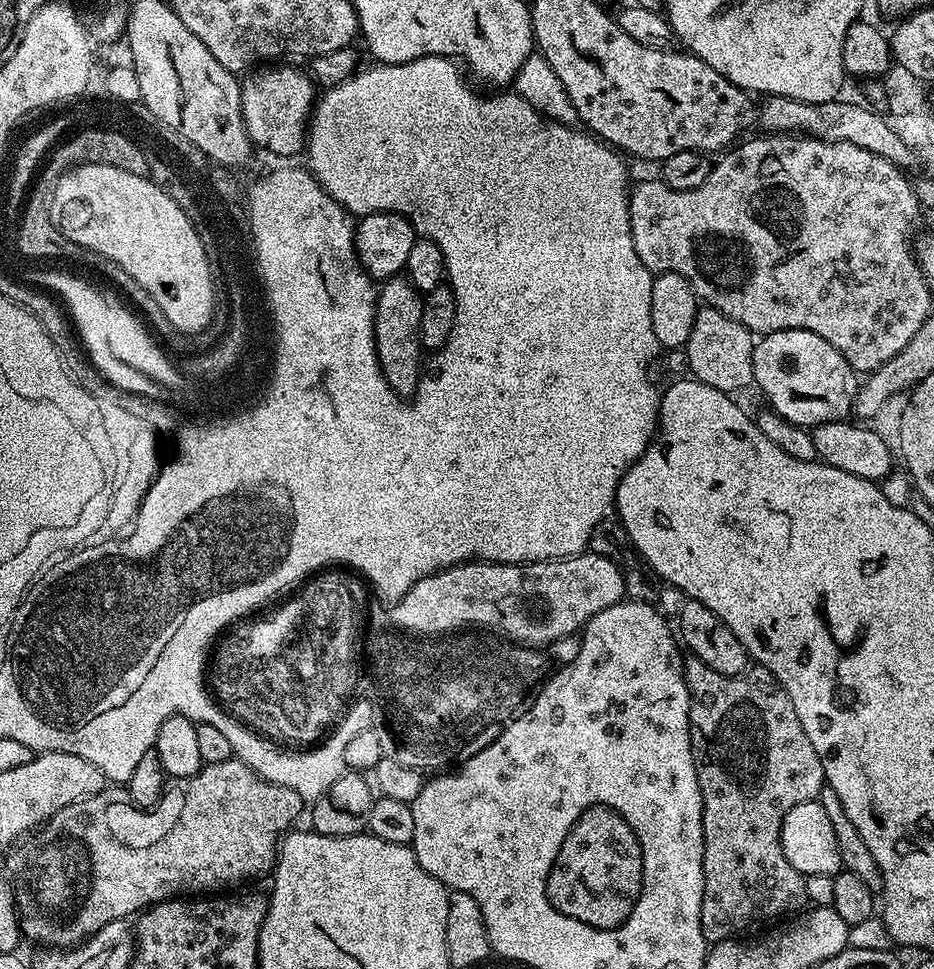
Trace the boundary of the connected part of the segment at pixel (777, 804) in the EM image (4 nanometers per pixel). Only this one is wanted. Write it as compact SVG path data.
M689 655L684 661L684 677L686 686L690 694L690 738L692 739L692 753L696 763L696 773L698 774L698 786L702 790L704 799L704 813L702 822L704 823L704 889L702 890L702 930L704 939L709 942L719 942L733 939L737 935L736 924L744 928L747 924L752 924L755 920L768 920L771 916L784 916L796 914L805 907L808 895L804 885L804 875L790 862L786 862L786 854L782 850L780 841L780 831L782 822L786 814L796 804L801 804L807 800L815 800L820 792L826 787L824 782L824 771L822 762L815 752L814 746L810 746L810 738L806 738L806 730L802 730L802 722L798 722L798 713L794 711L794 702L790 702L790 694L782 690L782 686L762 666L749 667L747 672L740 676L727 676L718 674L706 666L698 657Z

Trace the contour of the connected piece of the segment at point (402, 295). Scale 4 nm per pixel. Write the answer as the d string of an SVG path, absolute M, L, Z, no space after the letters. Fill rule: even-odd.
M405 275L391 276L381 283L375 306L375 346L380 368L389 386L402 398L415 395L422 371L421 342L423 295Z

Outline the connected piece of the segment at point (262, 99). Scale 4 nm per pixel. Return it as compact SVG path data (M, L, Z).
M276 66L261 67L256 70L261 72L253 71L247 77L249 80L243 81L240 97L244 125L248 131L248 137L257 149L265 148L276 156L292 156L299 148L301 151L305 143L306 129L318 99L318 88L307 71L299 72L296 68L272 67Z

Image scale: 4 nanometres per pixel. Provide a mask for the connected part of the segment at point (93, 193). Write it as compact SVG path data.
M84 164L72 168L57 182L49 206L49 218L53 229L81 250L97 252L102 258L110 258L110 262L118 262L118 266L122 266L122 270L130 274L134 282L140 283L158 306L162 306L162 314L170 318L181 334L203 333L211 323L218 295L200 235L171 196L152 180L140 176L139 172L118 170L110 165Z

